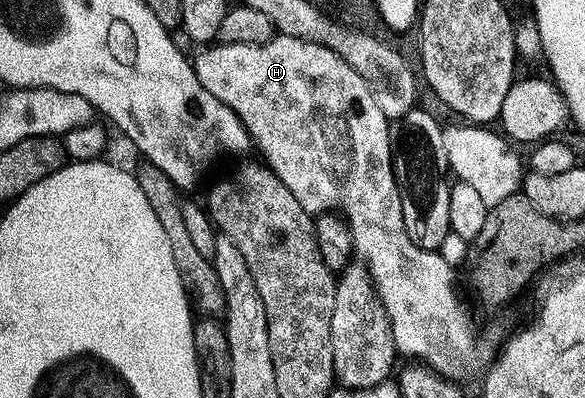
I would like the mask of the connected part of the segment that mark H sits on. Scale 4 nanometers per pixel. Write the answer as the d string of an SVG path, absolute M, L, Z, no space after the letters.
M277 34L262 45L225 43L223 45L208 45L201 51L204 51L200 55L201 61L204 62L204 71L202 67L204 87L210 89L210 93L214 93L214 97L219 99L225 101L236 99L236 103L234 102L236 116L242 121L244 128L248 130L248 135L252 138L255 150L258 149L264 154L262 159L266 166L279 177L282 185L286 185L286 189L290 189L290 193L294 193L294 197L298 197L298 205L302 205L302 209L306 209L306 213L313 217L335 208L350 225L353 252L358 256L359 262L367 267L372 284L375 285L378 297L386 309L388 320L392 326L392 336L394 337L394 345L397 352L401 356L409 355L407 357L409 360L423 363L431 371L435 371L437 375L449 381L472 379L475 375L477 377L483 376L488 368L492 366L502 339L499 339L492 331L484 331L480 335L480 343L476 343L476 327L472 324L472 319L468 316L468 311L464 308L464 303L460 300L459 293L456 292L457 272L450 265L446 265L446 261L442 261L439 251L427 251L418 245L414 245L414 241L410 241L410 237L406 233L406 225L402 221L400 189L396 186L396 178L392 168L392 146L390 145L390 133L388 132L390 120L383 115L381 109L378 109L377 102L371 97L367 82L338 53L332 52L328 47L324 47L320 43L300 39L298 36Z

